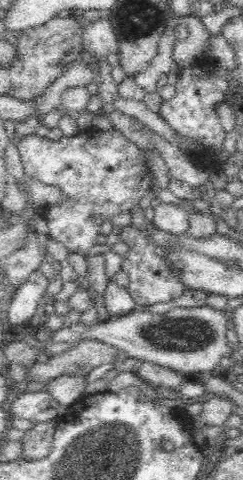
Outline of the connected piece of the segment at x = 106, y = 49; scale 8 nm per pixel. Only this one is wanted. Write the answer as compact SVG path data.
M100 17L96 21L79 19L83 36L83 46L91 55L106 58L112 68L122 67L120 64L119 44L115 25L110 17Z

